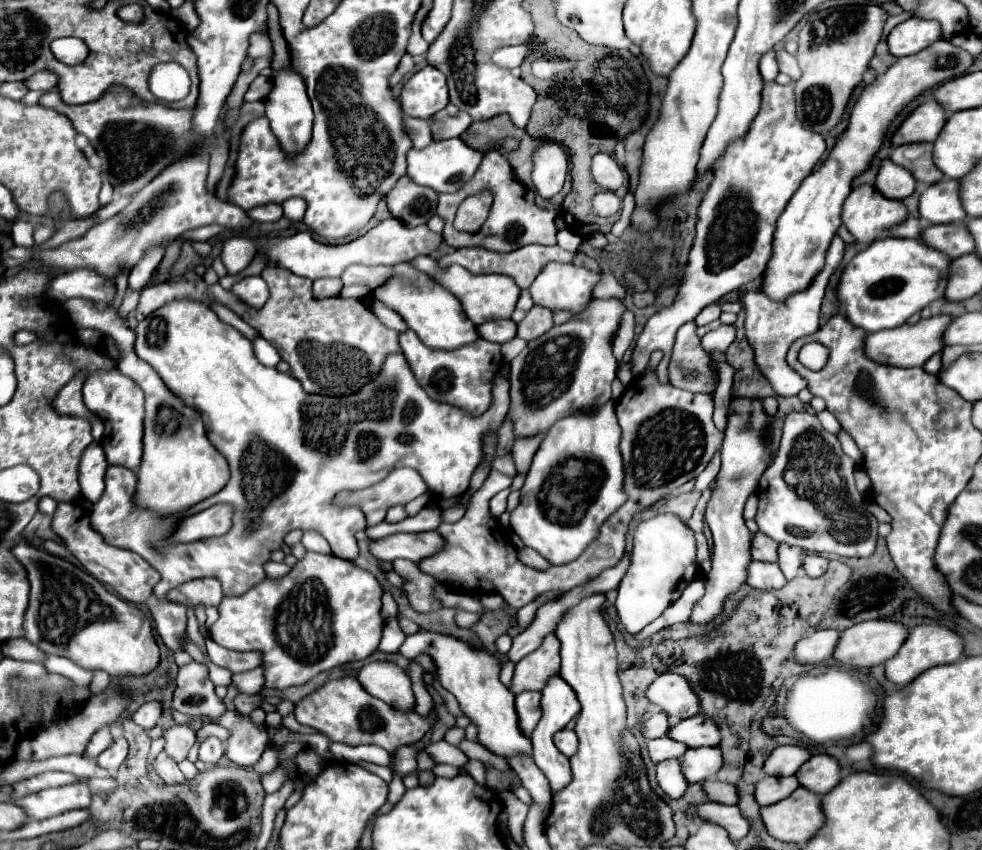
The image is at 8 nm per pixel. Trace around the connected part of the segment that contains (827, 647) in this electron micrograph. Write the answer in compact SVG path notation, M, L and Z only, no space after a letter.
M833 629L809 631L803 639L795 643L793 661L799 665L817 665L829 659L833 653L833 645L837 643L837 637L839 633Z

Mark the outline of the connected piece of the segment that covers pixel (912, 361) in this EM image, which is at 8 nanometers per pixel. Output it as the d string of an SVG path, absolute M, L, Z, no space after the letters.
M931 317L931 319L921 319L915 325L901 325L877 333L869 333L865 337L865 355L877 363L883 365L893 365L893 367L921 367L931 355L939 353L943 349L941 335L945 327L949 325L951 317Z

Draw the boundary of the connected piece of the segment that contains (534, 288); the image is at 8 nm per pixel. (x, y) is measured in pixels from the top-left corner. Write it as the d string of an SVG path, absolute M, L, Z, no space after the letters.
M547 263L529 287L529 293L535 305L547 307L551 313L577 313L589 303L591 289L599 283L599 279L599 273L571 263Z

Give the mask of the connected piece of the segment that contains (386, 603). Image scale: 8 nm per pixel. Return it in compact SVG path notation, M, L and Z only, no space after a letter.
M384 588L381 613L385 621L391 621L391 619L395 619L395 617L397 617L397 603L395 603L395 599L393 599L391 591L387 591L387 589Z

